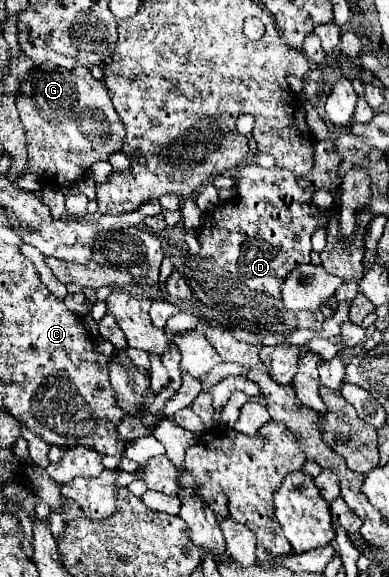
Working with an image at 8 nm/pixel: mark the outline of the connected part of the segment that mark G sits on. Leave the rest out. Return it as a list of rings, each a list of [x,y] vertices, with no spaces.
[[[50,64],[36,66],[28,82],[20,88],[16,106],[26,128],[26,172],[38,174],[44,182],[60,186],[74,182],[94,162],[106,160],[122,146],[124,124],[108,98],[108,90],[84,66],[72,70],[50,68]]]

